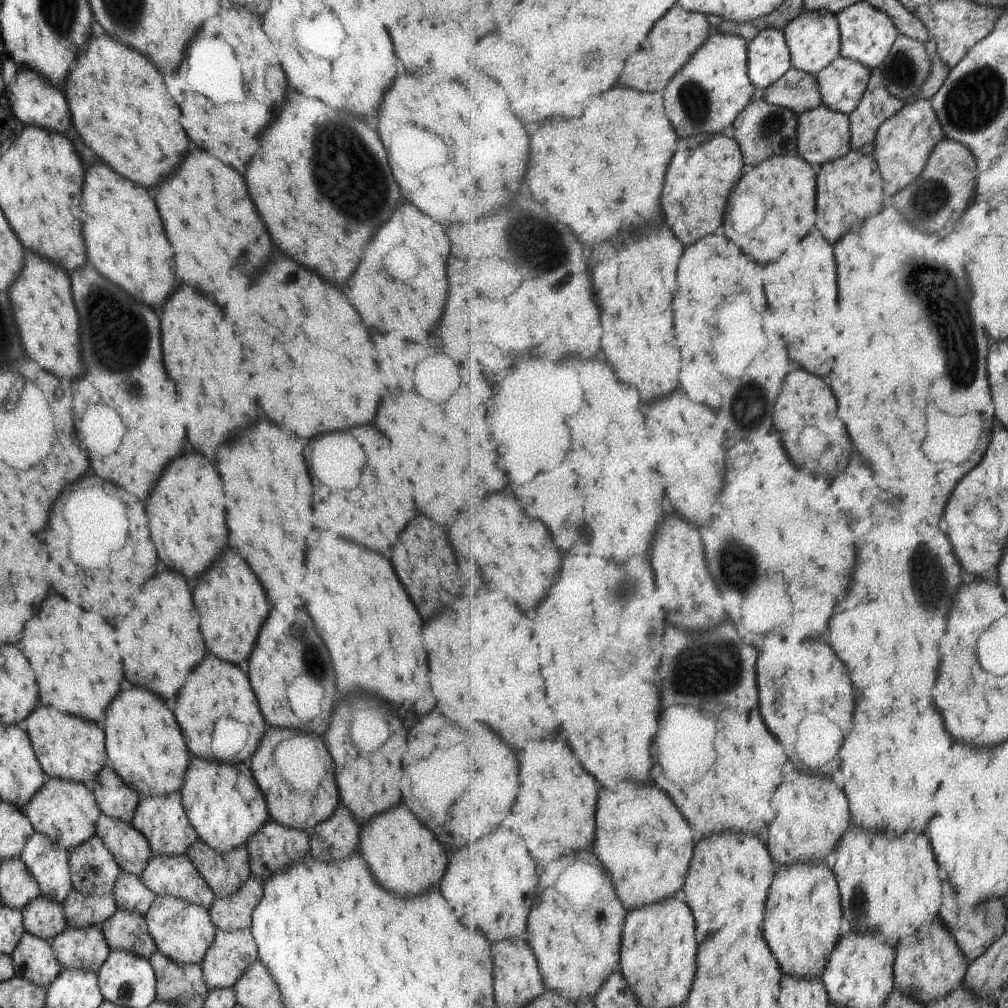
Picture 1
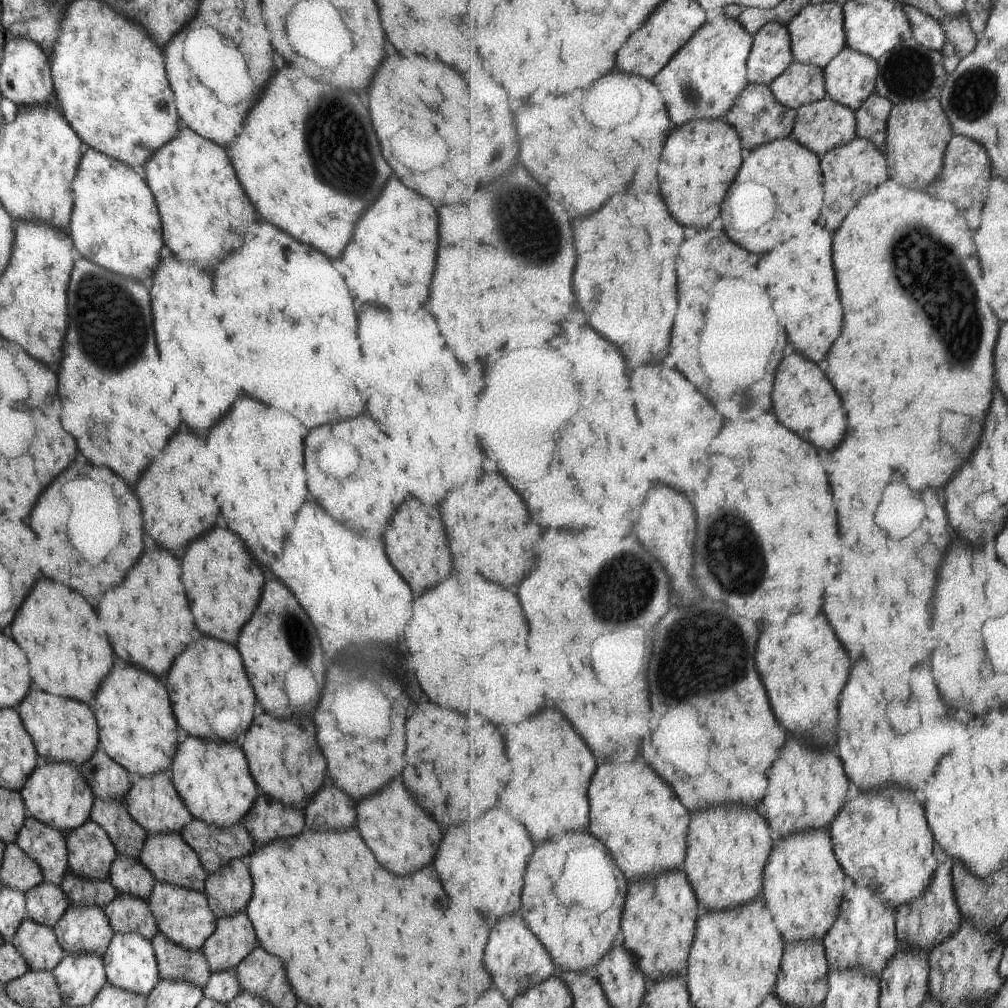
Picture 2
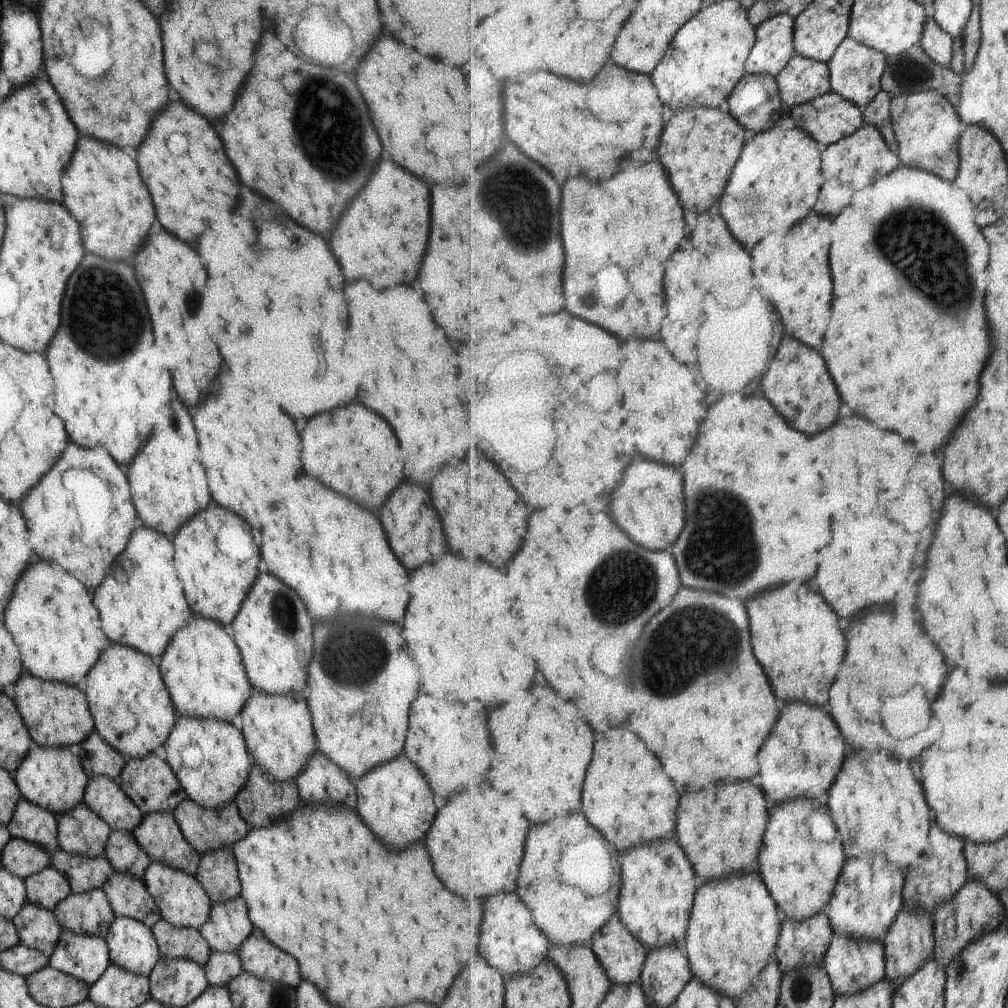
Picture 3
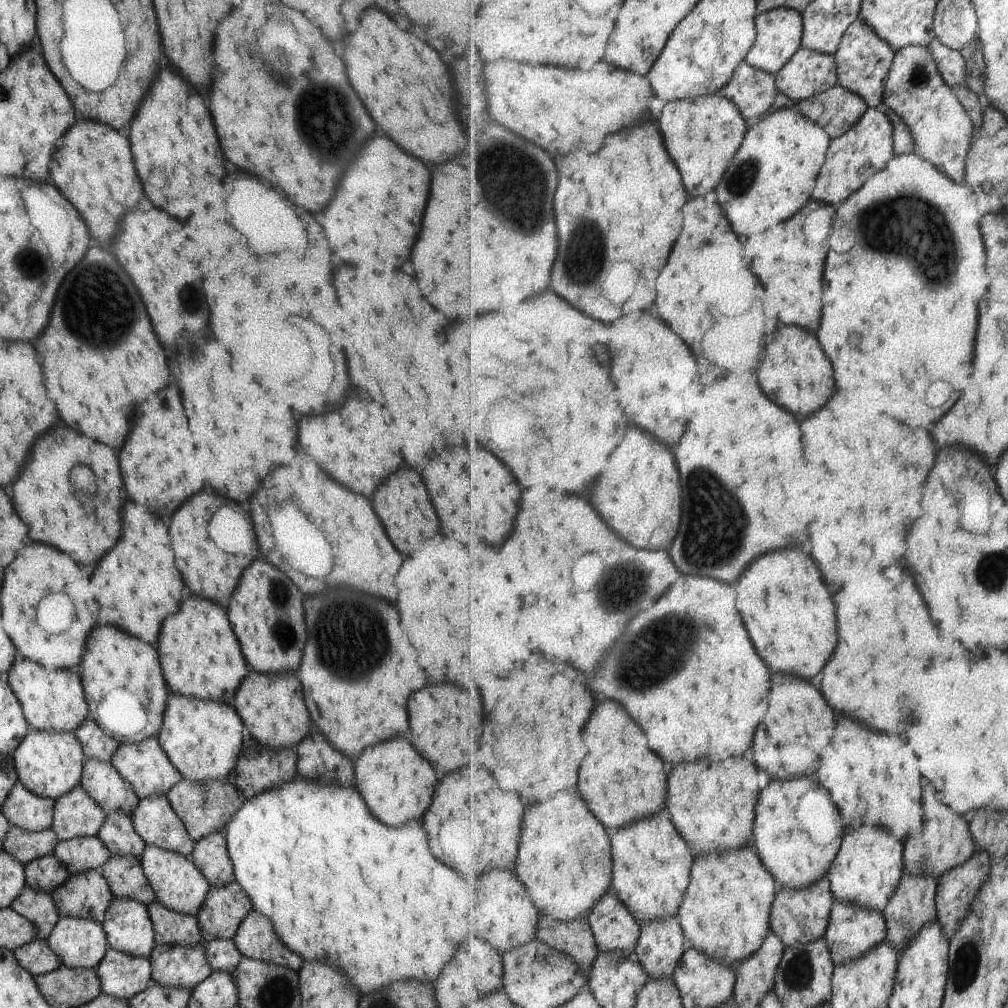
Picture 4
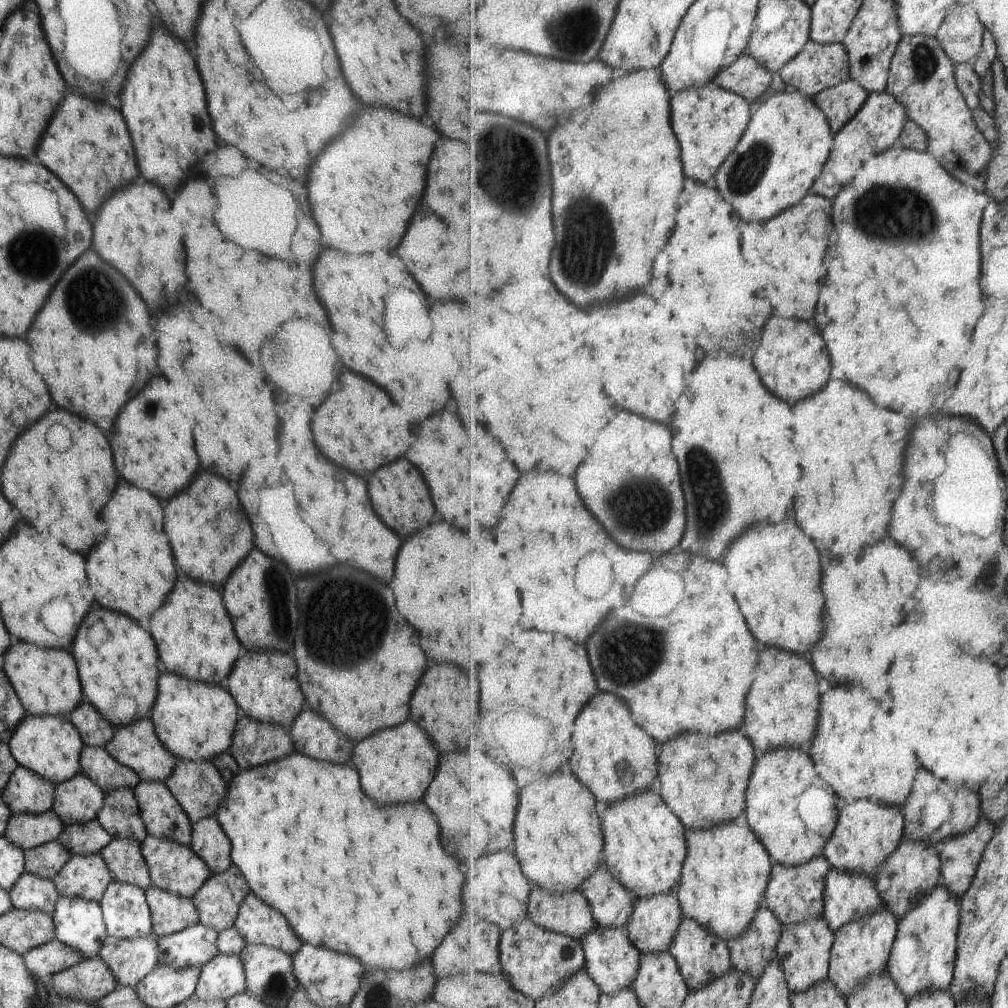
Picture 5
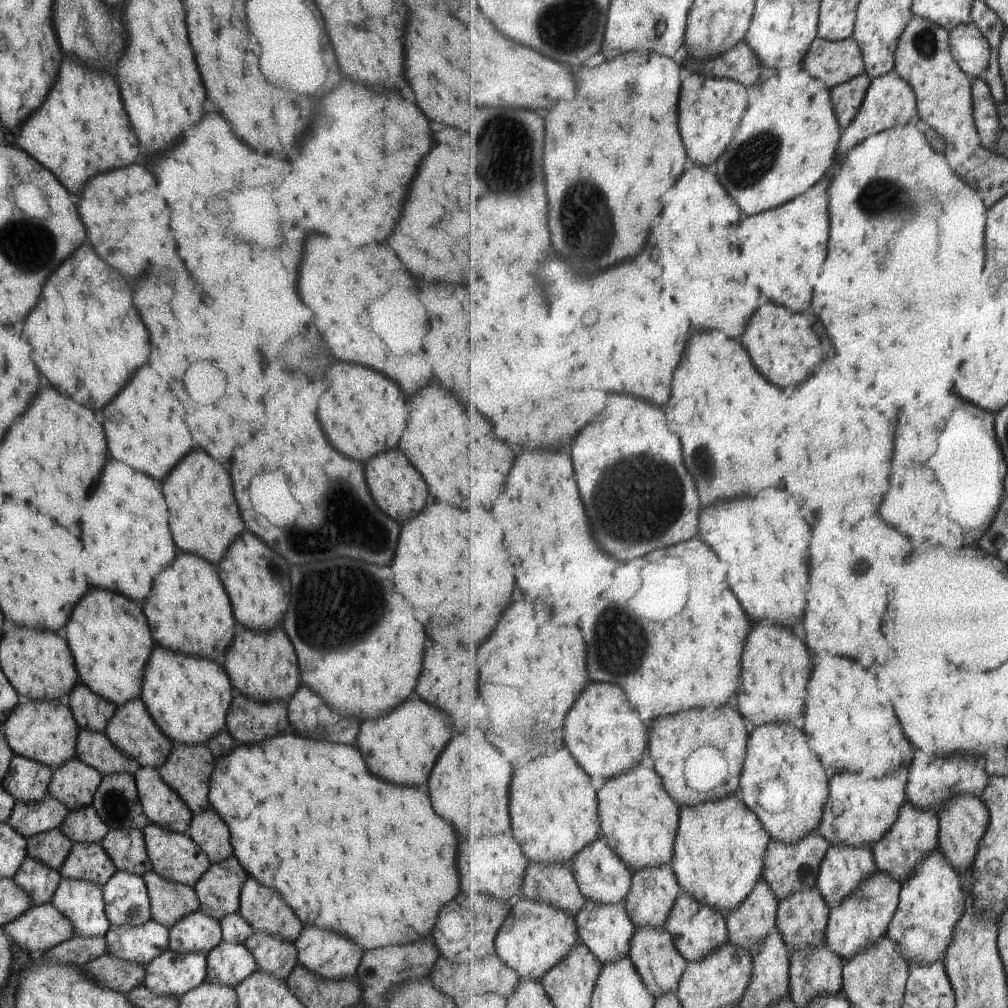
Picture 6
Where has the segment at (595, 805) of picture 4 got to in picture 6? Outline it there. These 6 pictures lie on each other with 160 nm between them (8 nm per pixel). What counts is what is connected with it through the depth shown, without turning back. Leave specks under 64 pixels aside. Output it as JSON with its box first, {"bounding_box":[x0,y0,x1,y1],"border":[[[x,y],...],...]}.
{"bounding_box":[565,684,648,782],"border":[[[589,684],[589,690],[581,696],[581,702],[573,706],[573,714],[565,720],[569,730],[567,748],[581,762],[583,770],[591,778],[603,778],[605,782],[621,773],[627,773],[643,764],[648,750],[648,734],[639,712],[629,706],[625,690],[613,684]]]}

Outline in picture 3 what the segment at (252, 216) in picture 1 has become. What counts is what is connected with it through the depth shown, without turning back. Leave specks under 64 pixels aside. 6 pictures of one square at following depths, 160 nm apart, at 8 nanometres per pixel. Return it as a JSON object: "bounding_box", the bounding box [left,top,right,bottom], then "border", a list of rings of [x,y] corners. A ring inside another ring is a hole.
{"bounding_box":[137,102,239,242],"border":[[[171,102],[157,118],[145,142],[141,142],[137,152],[139,174],[151,192],[155,206],[155,218],[159,224],[175,234],[181,242],[195,242],[207,228],[221,228],[229,220],[229,212],[235,206],[239,194],[239,180],[231,168],[219,136],[213,132],[205,118],[195,116],[181,102]],[[181,134],[181,136],[169,136]],[[187,144],[187,152],[173,152]],[[199,202],[207,202],[207,208],[199,208]],[[209,218],[209,220],[207,220]]]}

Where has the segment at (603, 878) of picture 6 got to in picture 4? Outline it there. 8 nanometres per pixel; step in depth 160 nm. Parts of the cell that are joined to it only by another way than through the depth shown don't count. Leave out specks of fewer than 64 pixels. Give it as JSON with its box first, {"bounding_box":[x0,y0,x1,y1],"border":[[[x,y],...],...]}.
{"bounding_box":[585,891,642,957],"border":[[[614,891],[603,897],[585,919],[594,932],[601,953],[618,952],[632,957],[635,956],[642,933],[641,924],[637,922],[637,919]]]}

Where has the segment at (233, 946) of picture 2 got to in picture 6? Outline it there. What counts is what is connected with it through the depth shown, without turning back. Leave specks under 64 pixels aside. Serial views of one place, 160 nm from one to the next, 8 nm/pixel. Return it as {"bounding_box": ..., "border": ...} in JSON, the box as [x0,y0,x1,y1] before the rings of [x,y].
{"bounding_box":[192,855,247,921],"border":[[[233,855],[221,862],[211,863],[192,886],[198,898],[198,910],[218,921],[235,913],[241,885],[247,875]]]}

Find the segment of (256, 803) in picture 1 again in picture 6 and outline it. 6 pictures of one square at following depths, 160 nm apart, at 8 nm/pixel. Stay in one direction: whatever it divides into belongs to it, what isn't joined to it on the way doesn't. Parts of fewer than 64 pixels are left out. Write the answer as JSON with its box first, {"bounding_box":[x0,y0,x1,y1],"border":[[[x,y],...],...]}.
{"bounding_box":[140,648,231,744],"border":[[[153,648],[144,668],[140,699],[158,728],[171,742],[207,744],[209,738],[225,728],[225,712],[231,702],[231,684],[223,668],[215,662]]]}

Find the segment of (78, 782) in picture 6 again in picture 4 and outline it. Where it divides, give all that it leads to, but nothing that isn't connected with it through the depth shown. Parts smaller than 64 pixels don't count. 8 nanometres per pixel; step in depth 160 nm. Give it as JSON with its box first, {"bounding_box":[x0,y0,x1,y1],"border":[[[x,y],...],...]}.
{"bounding_box":[50,783,106,841],"border":[[[77,783],[67,794],[54,800],[50,828],[59,841],[92,837],[98,833],[106,815]]]}

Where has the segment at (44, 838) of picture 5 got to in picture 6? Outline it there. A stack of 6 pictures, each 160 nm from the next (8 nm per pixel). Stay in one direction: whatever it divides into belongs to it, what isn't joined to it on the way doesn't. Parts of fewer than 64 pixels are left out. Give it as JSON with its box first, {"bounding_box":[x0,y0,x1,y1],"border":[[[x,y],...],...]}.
{"bounding_box":[6,796,67,838],"border":[[[49,796],[41,802],[15,801],[6,823],[27,838],[58,827],[67,813],[61,802]]]}

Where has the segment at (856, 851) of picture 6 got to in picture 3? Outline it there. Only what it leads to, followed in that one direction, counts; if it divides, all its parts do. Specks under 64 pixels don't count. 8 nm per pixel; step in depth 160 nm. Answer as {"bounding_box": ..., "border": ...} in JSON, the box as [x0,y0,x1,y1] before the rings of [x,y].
{"bounding_box":[824,933,886,998],"border":[[[837,933],[825,956],[824,969],[828,972],[836,998],[862,993],[886,978],[884,945],[879,941],[853,939]]]}

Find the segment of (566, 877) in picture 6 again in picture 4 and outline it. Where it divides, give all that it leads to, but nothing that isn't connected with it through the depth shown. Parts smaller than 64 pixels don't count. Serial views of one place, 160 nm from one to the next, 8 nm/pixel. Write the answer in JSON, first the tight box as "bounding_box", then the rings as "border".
{"bounding_box":[536,915,601,982],"border":[[[540,915],[536,938],[569,955],[579,965],[588,982],[590,970],[601,952],[594,932],[585,918],[562,923]]]}

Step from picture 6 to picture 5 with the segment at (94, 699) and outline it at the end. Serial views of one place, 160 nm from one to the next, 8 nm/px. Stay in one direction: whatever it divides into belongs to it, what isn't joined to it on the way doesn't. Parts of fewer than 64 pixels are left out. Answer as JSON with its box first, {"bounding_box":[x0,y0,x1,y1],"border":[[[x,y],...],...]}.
{"bounding_box":[67,699,115,748],"border":[[[85,699],[67,717],[78,730],[84,745],[104,748],[104,744],[111,740],[115,731],[107,720],[101,718],[100,711]]]}

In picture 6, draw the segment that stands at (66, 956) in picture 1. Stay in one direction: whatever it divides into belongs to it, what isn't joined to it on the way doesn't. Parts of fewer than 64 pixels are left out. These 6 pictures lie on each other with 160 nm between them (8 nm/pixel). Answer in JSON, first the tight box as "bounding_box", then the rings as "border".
{"bounding_box":[58,843,115,888],"border":[[[72,843],[58,873],[63,878],[87,881],[102,888],[115,871],[114,864],[99,843]]]}

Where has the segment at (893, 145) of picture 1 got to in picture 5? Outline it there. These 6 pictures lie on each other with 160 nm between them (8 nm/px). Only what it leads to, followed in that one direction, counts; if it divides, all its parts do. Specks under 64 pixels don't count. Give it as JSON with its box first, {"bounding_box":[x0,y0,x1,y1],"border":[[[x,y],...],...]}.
{"bounding_box":[886,35,994,193],"border":[[[905,35],[902,38],[892,60],[886,90],[905,107],[908,118],[927,133],[927,152],[957,180],[985,193],[994,146],[977,126],[971,107],[957,86],[956,63],[936,36]]]}

